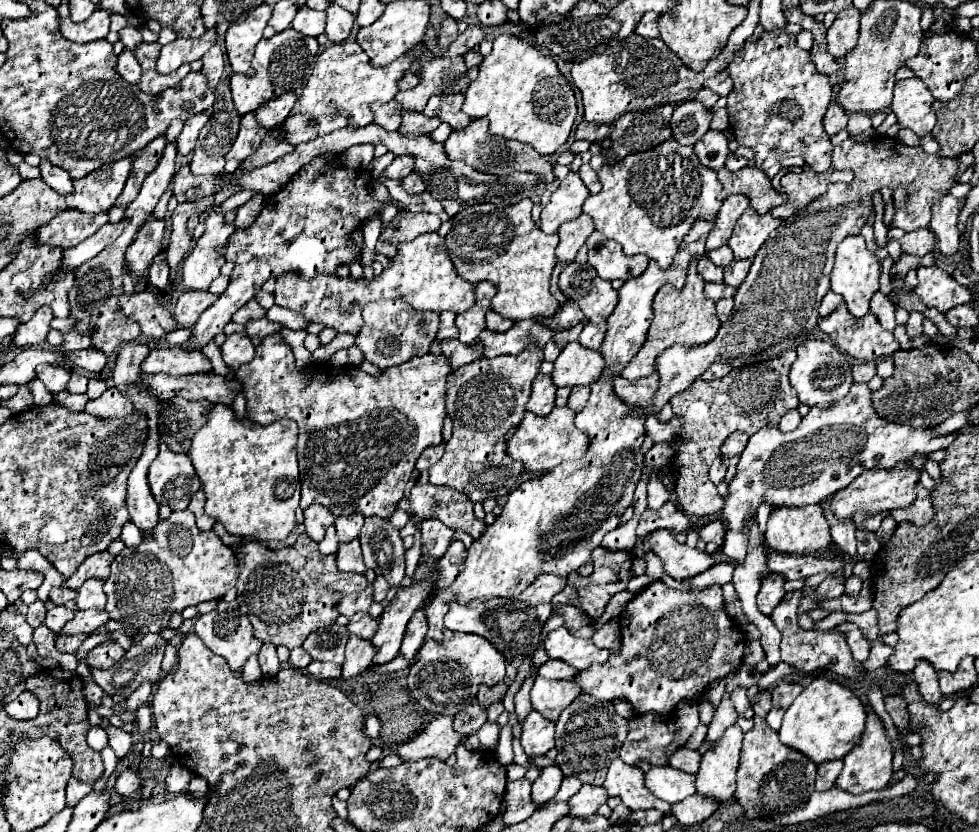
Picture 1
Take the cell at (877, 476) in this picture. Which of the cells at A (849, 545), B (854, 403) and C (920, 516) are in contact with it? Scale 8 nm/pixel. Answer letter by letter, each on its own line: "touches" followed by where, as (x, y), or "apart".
A: touches (837, 518)
B: touches (859, 475)
C: touches (910, 503)

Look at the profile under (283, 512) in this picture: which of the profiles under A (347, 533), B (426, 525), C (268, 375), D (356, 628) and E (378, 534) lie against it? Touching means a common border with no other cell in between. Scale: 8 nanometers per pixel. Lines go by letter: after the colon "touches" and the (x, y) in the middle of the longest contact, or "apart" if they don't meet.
A: apart
B: apart
C: touches (296, 446)
D: apart
E: apart

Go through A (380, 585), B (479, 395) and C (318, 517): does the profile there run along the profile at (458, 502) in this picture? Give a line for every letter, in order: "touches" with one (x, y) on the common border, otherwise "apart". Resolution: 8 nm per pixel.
A: apart
B: touches (454, 488)
C: apart

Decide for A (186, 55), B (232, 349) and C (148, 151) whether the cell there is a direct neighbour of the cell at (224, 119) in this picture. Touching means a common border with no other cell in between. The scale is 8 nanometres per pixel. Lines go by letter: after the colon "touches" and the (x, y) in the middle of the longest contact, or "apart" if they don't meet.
A: apart
B: apart
C: apart

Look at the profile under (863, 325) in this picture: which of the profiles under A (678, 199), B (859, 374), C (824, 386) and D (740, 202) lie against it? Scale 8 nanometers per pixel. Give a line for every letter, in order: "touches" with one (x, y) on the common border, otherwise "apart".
A: apart
B: touches (866, 362)
C: touches (840, 349)
D: apart

